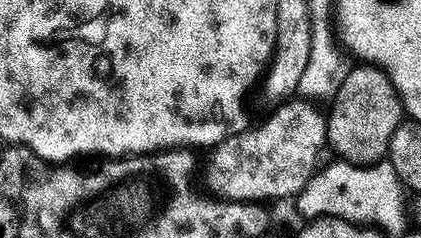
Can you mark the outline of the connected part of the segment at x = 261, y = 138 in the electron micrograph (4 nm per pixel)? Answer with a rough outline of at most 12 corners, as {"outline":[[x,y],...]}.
{"outline":[[289,99],[211,146],[213,198],[295,198],[318,169],[328,122]]}

